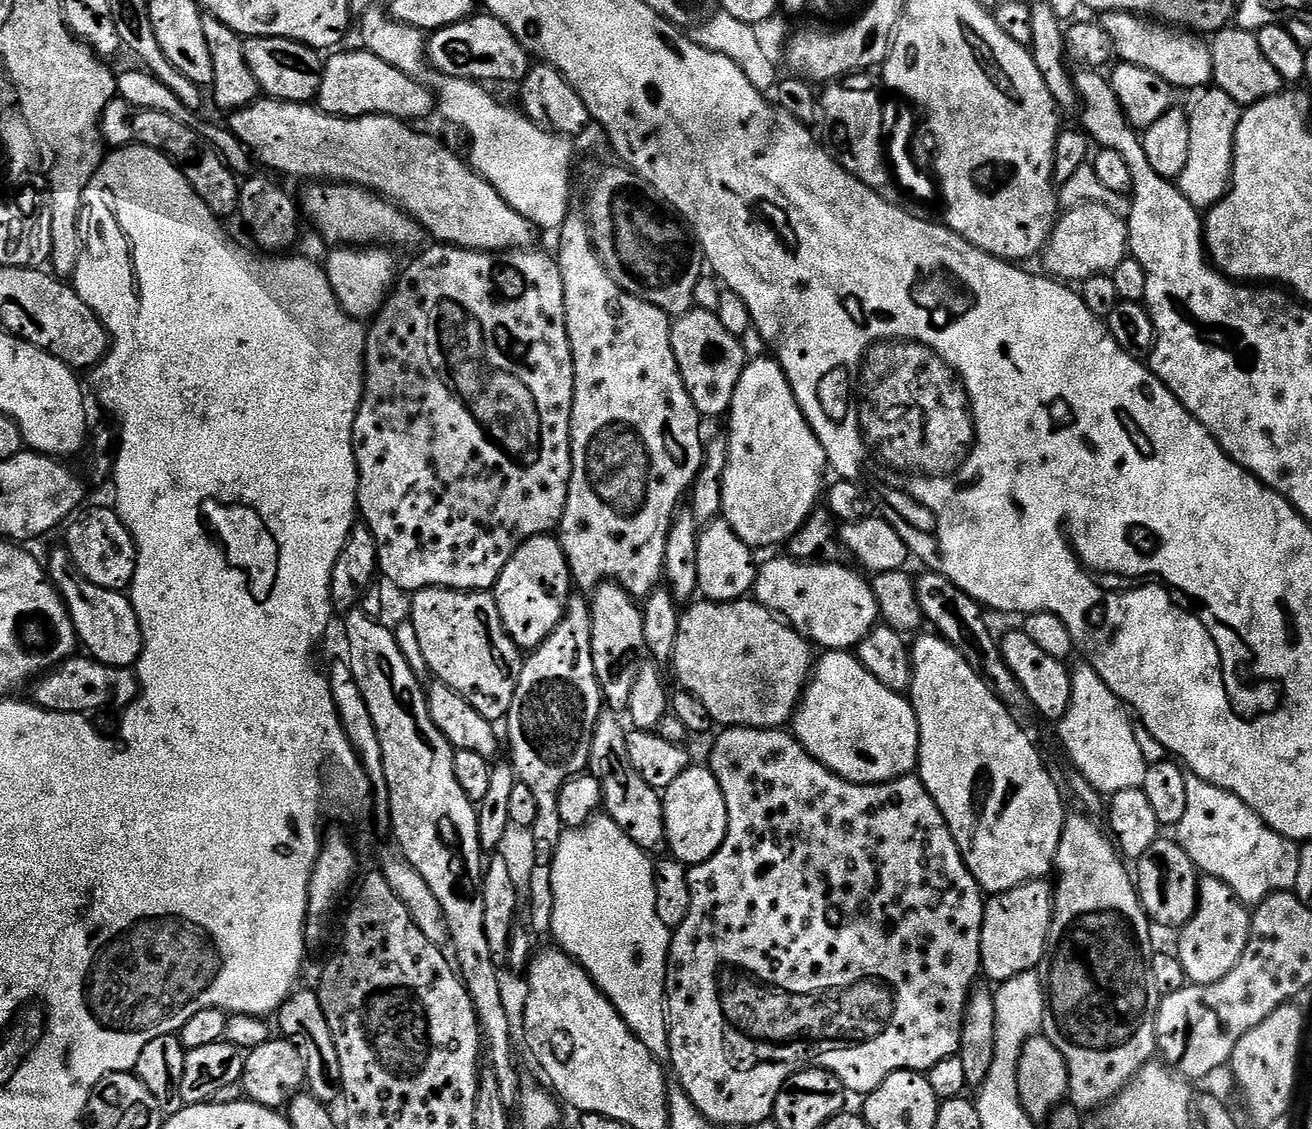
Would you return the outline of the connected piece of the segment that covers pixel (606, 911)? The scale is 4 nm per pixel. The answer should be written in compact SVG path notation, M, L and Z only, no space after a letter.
M597 814L580 828L569 828L556 847L556 862L554 865L554 883L556 885L556 914L554 917L555 943L572 959L577 960L588 972L597 988L603 992L610 1003L616 1007L618 1014L627 1022L628 1028L638 1037L657 1058L668 1055L668 1014L666 1011L666 985L668 982L668 946L670 929L658 918L658 910L654 910L654 860L649 853L644 852L628 835L608 817L607 814Z

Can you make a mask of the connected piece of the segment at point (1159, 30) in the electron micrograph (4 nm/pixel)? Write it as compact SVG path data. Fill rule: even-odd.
M1110 12L1102 20L1106 34L1110 34L1115 55L1123 63L1142 66L1170 82L1177 90L1200 88L1204 90L1213 83L1212 50L1199 35L1179 26L1169 26L1155 19L1141 18L1130 12Z

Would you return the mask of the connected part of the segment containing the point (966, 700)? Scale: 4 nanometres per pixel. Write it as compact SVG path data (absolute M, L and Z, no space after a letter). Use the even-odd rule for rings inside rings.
M943 636L915 637L911 645L912 687L910 703L918 718L920 759L918 779L934 798L954 834L954 842L985 893L1008 892L1031 880L1044 880L1054 872L1058 842L1066 811L1060 788L1048 773L1032 740L1016 725L1010 709L992 691L992 685Z

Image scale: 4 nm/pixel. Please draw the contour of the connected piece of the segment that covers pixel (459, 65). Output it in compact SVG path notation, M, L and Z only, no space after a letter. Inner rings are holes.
M473 14L462 22L439 28L437 32L431 33L426 51L431 65L437 71L444 76L463 80L520 82L530 67L530 54L521 46L518 38L500 20L487 14Z

